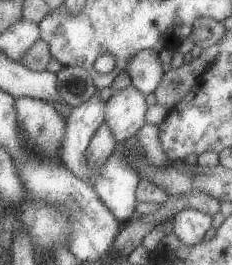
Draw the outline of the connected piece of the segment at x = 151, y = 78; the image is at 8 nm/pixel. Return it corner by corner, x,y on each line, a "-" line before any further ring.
153,50
131,56
125,68
132,77
133,85
146,94
154,93
166,74
160,62
159,52

